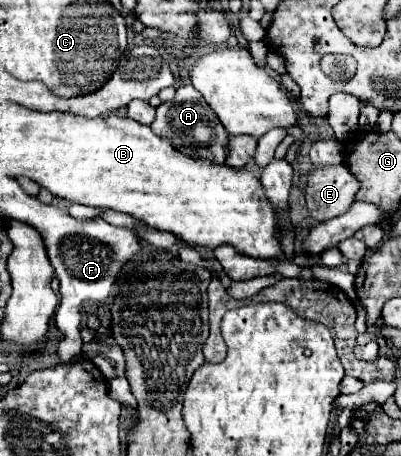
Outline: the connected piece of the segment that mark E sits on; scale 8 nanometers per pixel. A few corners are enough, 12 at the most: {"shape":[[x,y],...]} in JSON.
{"shape":[[347,165],[315,169],[305,189],[315,221],[343,215],[359,181]]}

